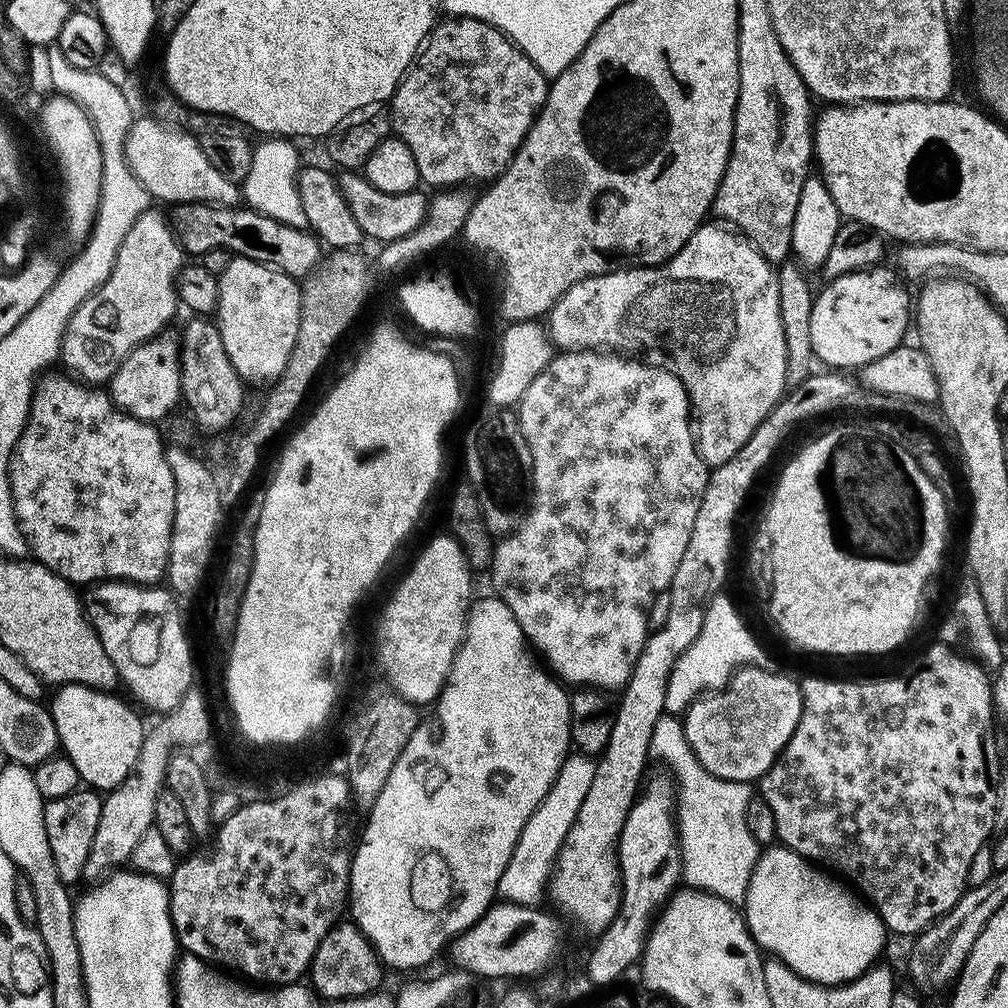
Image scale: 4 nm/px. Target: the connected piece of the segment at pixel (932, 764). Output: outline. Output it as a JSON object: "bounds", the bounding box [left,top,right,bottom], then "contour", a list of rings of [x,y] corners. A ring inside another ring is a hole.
{"bounds":[758,666,1000,938],"contour":[[[915,666],[909,667],[903,674],[892,674],[892,682],[890,682],[890,674],[880,674],[873,680],[827,680],[824,676],[803,677],[800,680],[800,693],[804,705],[796,729],[790,734],[780,755],[758,781],[758,796],[759,799],[760,796],[764,799],[764,804],[772,815],[772,824],[776,827],[777,838],[780,839],[777,841],[790,851],[797,852],[805,860],[811,860],[841,877],[849,876],[849,878],[844,878],[851,881],[855,891],[876,909],[885,929],[889,933],[897,932],[900,936],[908,936],[907,938],[915,937],[924,929],[929,928],[934,920],[939,920],[947,914],[964,897],[970,884],[968,875],[972,872],[972,863],[983,848],[985,851],[986,845],[997,831],[995,830],[996,779],[1000,776],[1000,760],[996,757],[998,744],[978,744],[976,734],[972,732],[970,724],[956,724],[958,720],[944,718],[938,712],[926,714],[924,700],[920,700],[920,704],[916,700],[908,702],[908,696],[912,694],[910,694],[908,682],[904,682],[904,677],[910,680],[912,676],[916,678]],[[898,694],[906,698],[906,704],[910,704],[908,706],[910,710],[904,710],[904,704],[900,706],[896,702]]]}

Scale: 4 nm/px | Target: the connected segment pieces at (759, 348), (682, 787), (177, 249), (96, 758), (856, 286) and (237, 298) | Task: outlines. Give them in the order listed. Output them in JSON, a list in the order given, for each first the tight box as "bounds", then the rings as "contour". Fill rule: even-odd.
[{"bounds":[546,222,788,469],"contour":[[[705,222],[699,230],[692,235],[671,258],[663,262],[648,262],[645,268],[620,268],[617,272],[605,270],[595,276],[588,276],[577,284],[570,286],[560,295],[552,305],[546,316],[546,328],[550,333],[551,342],[560,350],[623,350],[628,354],[636,354],[639,348],[656,348],[661,344],[668,351],[671,367],[678,379],[684,384],[688,392],[688,401],[692,403],[692,415],[694,417],[694,431],[696,434],[696,446],[700,449],[700,457],[709,469],[722,466],[746,446],[746,442],[758,430],[773,408],[780,403],[781,396],[786,391],[788,379],[786,378],[786,334],[782,328],[782,310],[778,308],[778,278],[777,269],[771,260],[744,235],[743,231],[729,226],[724,222],[711,224]]]},{"bounds":[650,714,762,906],"contour":[[[665,714],[658,718],[658,726],[654,726],[654,734],[650,738],[650,756],[653,761],[661,760],[665,764],[667,771],[670,773],[674,781],[674,815],[676,818],[676,834],[680,841],[680,866],[682,869],[682,880],[689,889],[699,890],[709,897],[717,896],[720,901],[728,906],[743,905],[746,894],[748,893],[748,883],[750,882],[750,874],[754,870],[756,860],[762,851],[761,845],[756,845],[756,836],[752,833],[752,828],[748,825],[748,807],[752,804],[752,796],[754,800],[754,788],[751,783],[742,780],[723,780],[714,774],[710,774],[710,770],[706,770],[706,766],[702,766],[702,762],[698,762],[698,758],[694,754],[694,750],[690,750],[690,742],[686,742],[686,734],[684,733],[683,723],[675,715]]]},{"bounds":[59,210,186,386],"contour":[[[149,210],[141,212],[140,217],[130,226],[126,238],[116,255],[114,270],[110,270],[110,278],[100,285],[91,296],[86,297],[82,304],[74,310],[68,320],[64,337],[60,343],[59,363],[75,379],[89,385],[100,386],[111,380],[120,363],[140,344],[145,344],[153,336],[159,336],[172,320],[178,309],[176,295],[176,278],[186,263],[186,253],[176,238],[173,225],[160,212]]]},{"bounds":[50,684,146,790],"contour":[[[66,684],[55,689],[56,697],[50,703],[54,726],[58,730],[63,755],[73,764],[79,779],[93,790],[111,790],[133,774],[136,759],[146,733],[136,712],[124,700],[111,696],[111,691],[101,690],[91,684]]]},{"bounds":[810,266,914,370],"contour":[[[888,266],[863,268],[827,281],[825,288],[815,293],[810,314],[810,342],[817,361],[832,370],[863,370],[870,362],[882,358],[882,354],[901,347],[904,335],[910,332],[910,317],[914,312],[913,297],[908,297],[903,283],[901,273],[891,272]]]},{"bounds":[214,255,300,381],"contour":[[[233,255],[232,261],[219,273],[220,289],[214,313],[216,329],[222,334],[222,346],[226,346],[226,354],[239,374],[241,380],[275,381],[288,367],[292,351],[298,338],[300,325],[300,284],[293,277],[287,276],[269,264],[254,262],[245,256]]]}]

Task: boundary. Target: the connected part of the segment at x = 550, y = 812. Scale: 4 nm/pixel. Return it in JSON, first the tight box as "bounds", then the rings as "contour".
{"bounds":[498,754,596,905],"contour":[[[568,754],[557,774],[552,788],[526,822],[522,834],[516,843],[508,865],[502,870],[502,878],[498,889],[501,901],[509,904],[539,905],[546,892],[548,877],[560,853],[562,842],[582,806],[582,798],[586,798],[586,790],[590,790],[590,782],[594,782],[596,760],[583,754]]]}

